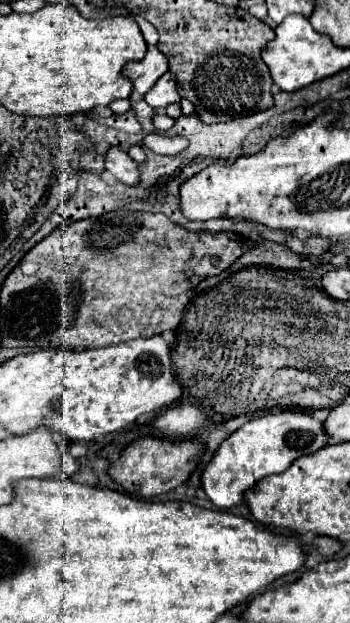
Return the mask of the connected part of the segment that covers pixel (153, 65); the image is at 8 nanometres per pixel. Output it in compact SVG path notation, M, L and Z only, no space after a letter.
M148 47L146 57L138 63L128 63L124 75L128 75L134 81L134 89L144 95L166 71L168 71L168 57L158 47Z

